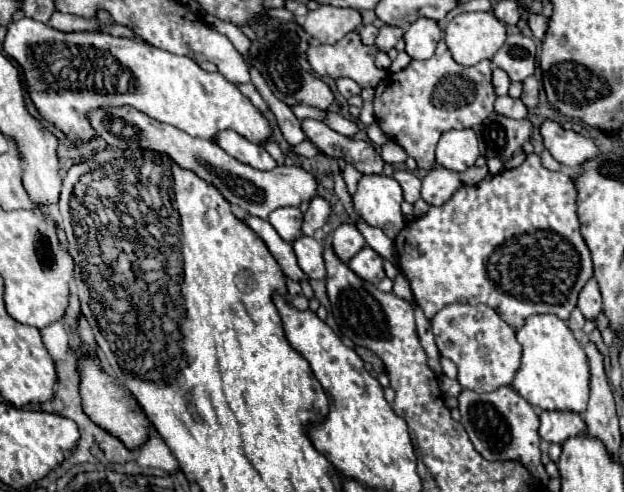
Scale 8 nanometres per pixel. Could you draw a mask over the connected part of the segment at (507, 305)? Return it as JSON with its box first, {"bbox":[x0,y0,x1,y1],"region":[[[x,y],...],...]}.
{"bbox":[395,155,593,329],"region":[[[529,155],[523,165],[515,167],[515,169],[507,169],[495,177],[491,177],[489,181],[479,181],[479,185],[471,185],[471,187],[461,187],[449,201],[445,201],[443,205],[439,207],[429,207],[429,211],[419,217],[419,219],[413,219],[411,223],[407,223],[401,233],[395,237],[395,249],[397,249],[397,257],[399,257],[399,267],[401,267],[401,273],[409,279],[411,283],[411,289],[413,289],[413,295],[415,295],[415,301],[421,305],[421,309],[425,311],[425,317],[431,319],[435,317],[435,313],[439,309],[443,309],[445,305],[451,305],[451,303],[467,303],[467,305],[489,305],[493,307],[501,319],[505,323],[509,323],[513,329],[519,329],[525,325],[527,317],[531,315],[541,315],[541,313],[553,313],[557,315],[559,319],[567,321],[571,311],[575,309],[577,305],[577,297],[579,297],[579,291],[585,287],[585,283],[593,277],[593,263],[591,263],[591,253],[587,249],[587,245],[583,245],[583,237],[581,237],[581,231],[579,231],[579,221],[577,221],[577,189],[575,189],[575,183],[569,175],[561,173],[561,171],[549,171],[541,165],[541,159],[539,155]]]}

